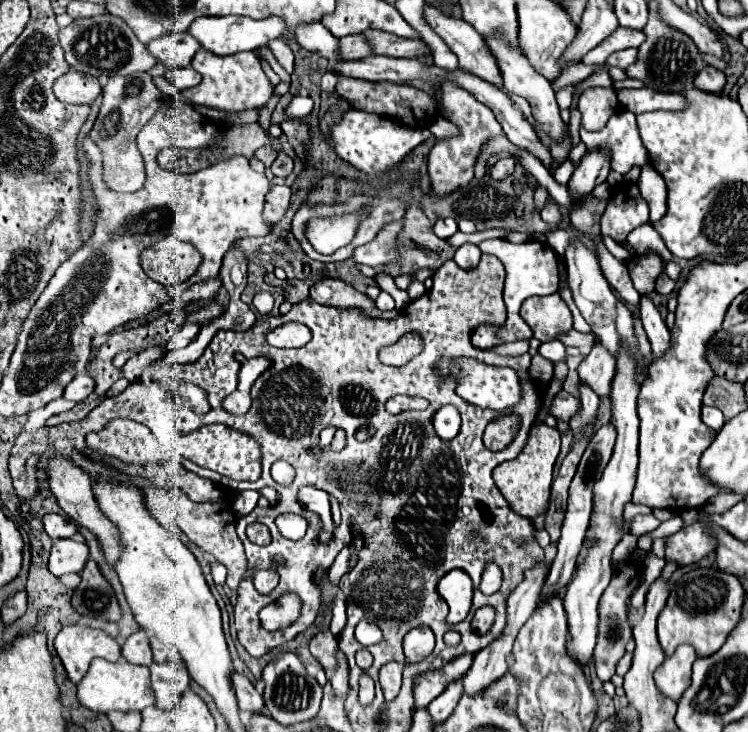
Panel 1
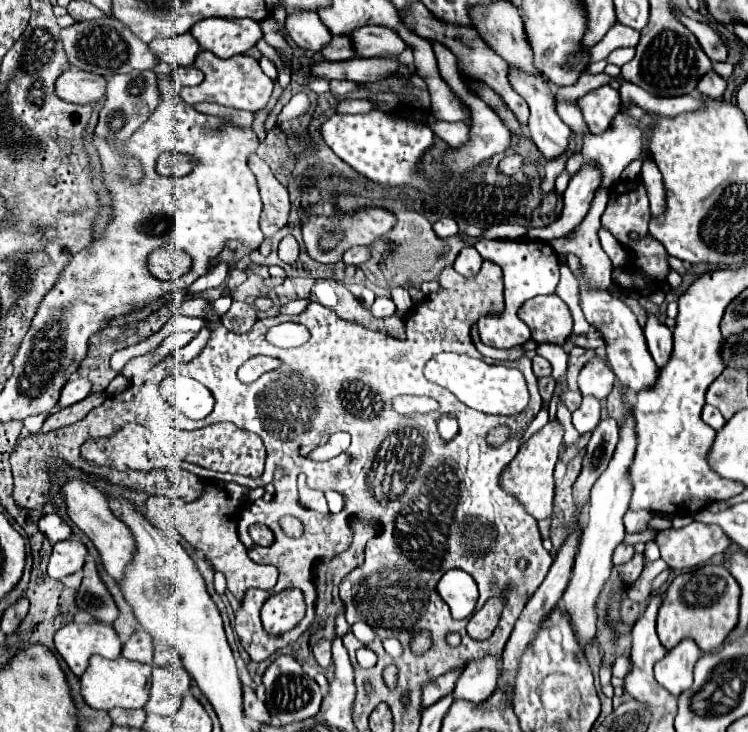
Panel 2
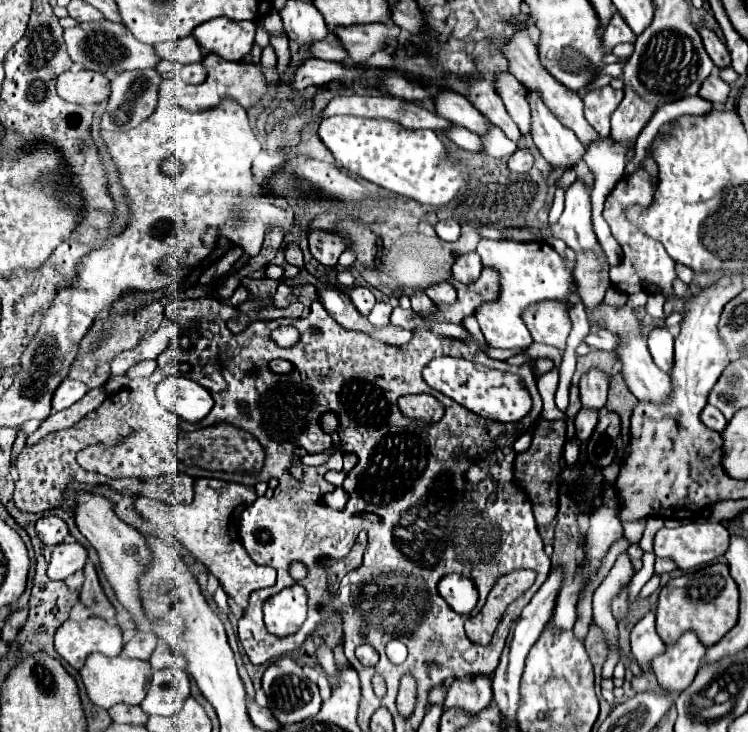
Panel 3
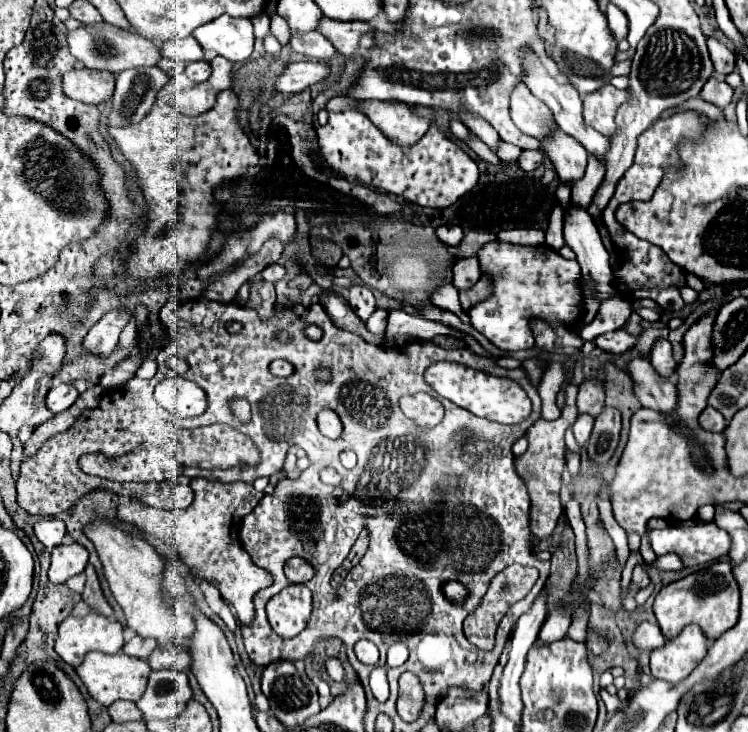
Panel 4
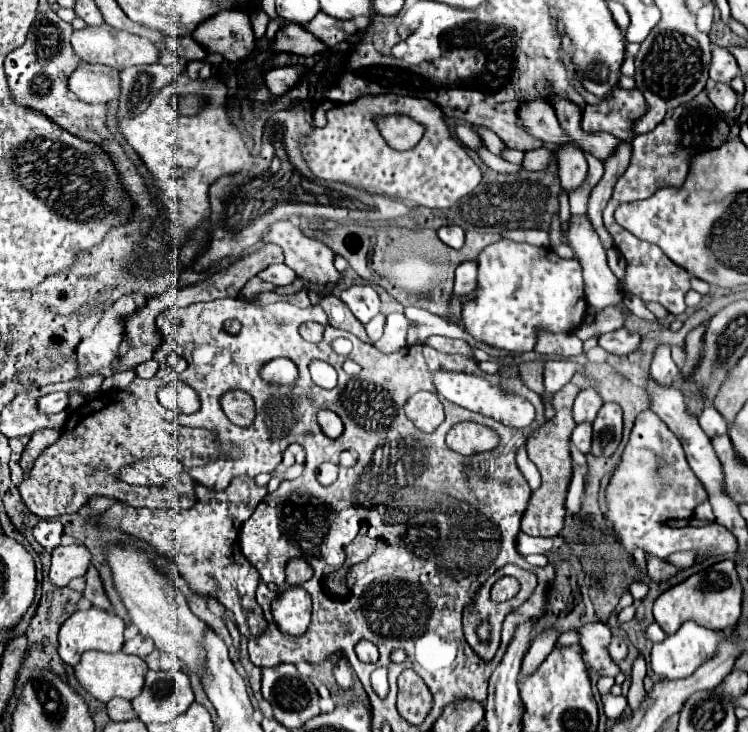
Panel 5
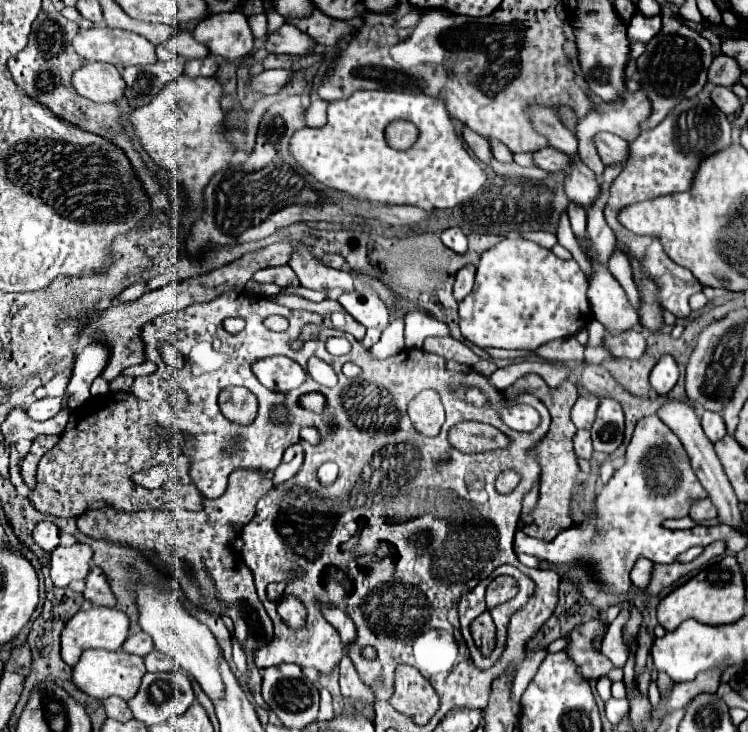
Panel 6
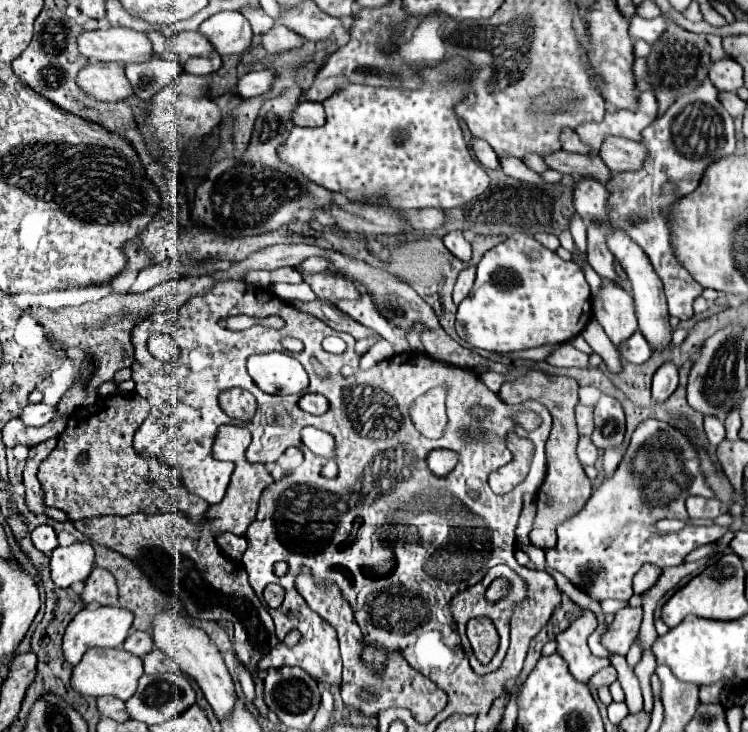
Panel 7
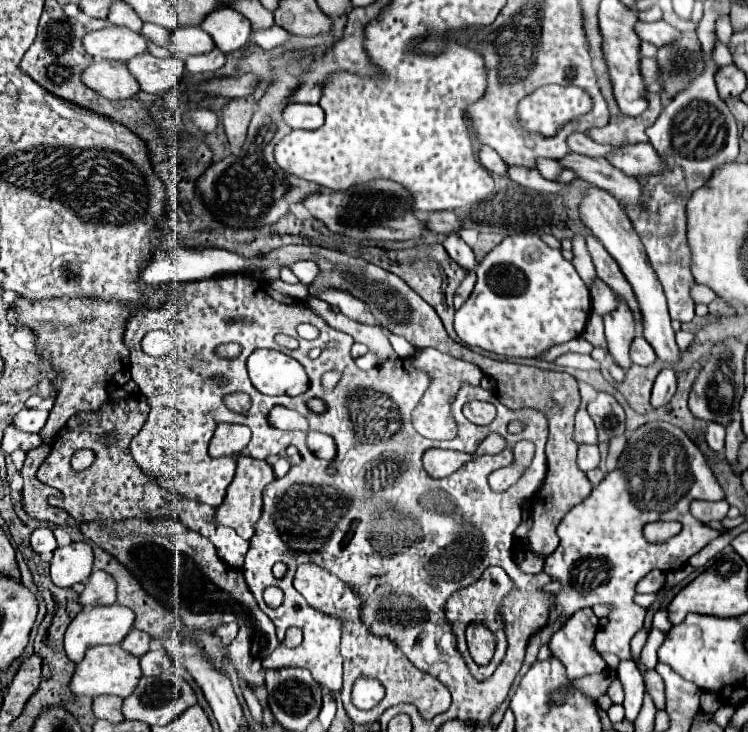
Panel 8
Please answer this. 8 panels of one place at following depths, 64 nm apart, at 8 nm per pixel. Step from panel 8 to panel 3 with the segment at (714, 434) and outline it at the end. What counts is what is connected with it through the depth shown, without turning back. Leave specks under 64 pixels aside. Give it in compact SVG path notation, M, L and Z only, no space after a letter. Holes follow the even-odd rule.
M710 404L702 410L702 422L704 422L708 428L716 430L716 432L722 432L722 430L726 428L726 418L724 418L724 414L722 414L718 408L710 406Z

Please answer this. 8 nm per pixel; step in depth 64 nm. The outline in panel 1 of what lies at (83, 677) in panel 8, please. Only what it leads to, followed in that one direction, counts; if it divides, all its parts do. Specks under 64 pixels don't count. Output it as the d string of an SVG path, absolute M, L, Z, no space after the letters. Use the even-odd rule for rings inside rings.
M92 660L90 670L78 682L78 700L82 706L94 712L112 712L112 710L144 710L154 704L154 692L150 688L150 670L146 666L128 664L126 660L108 662L108 660Z

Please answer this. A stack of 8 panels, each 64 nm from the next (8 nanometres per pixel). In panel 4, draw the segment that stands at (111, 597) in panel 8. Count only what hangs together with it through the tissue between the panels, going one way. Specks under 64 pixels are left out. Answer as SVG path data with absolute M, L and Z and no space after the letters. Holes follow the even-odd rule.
M92 564L86 566L84 570L86 574L86 588L82 592L82 598L90 604L92 610L96 610L98 614L104 614L104 616L112 616L112 606L106 602L104 594L102 594L102 588L100 588L100 582L98 582L98 576L96 576L96 570Z

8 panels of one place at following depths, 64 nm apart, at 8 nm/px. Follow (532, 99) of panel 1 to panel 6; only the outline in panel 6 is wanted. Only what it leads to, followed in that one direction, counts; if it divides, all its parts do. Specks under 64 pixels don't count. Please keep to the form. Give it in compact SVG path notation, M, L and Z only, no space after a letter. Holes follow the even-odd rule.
M576 160L570 172L566 172L564 186L566 196L584 210L588 210L600 198L600 182L596 174L580 160Z

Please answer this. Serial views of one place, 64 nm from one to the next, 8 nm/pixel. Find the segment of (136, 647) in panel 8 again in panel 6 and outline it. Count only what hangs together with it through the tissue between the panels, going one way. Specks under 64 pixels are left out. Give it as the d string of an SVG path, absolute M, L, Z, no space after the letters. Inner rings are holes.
M138 632L138 634L128 636L128 640L122 644L122 650L136 654L136 656L146 656L154 650L154 644L152 644L152 638L146 632Z

